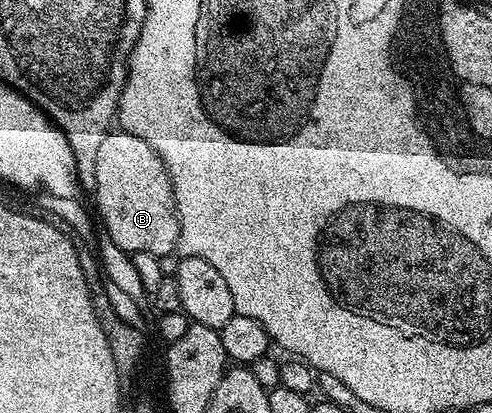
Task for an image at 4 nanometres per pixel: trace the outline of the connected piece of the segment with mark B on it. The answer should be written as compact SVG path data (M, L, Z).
M121 129L111 130L100 141L100 150L96 156L96 185L92 198L98 202L98 215L102 218L105 234L110 235L112 241L120 249L136 253L152 253L159 257L174 255L178 250L180 237L180 221L176 209L176 197L172 189L172 181L168 177L168 169L162 163L162 158L148 145L148 141L137 139L135 135Z

